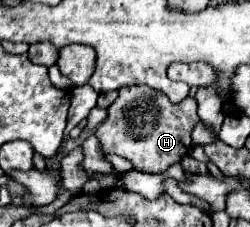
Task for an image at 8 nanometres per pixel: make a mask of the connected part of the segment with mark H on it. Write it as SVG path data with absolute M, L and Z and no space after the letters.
M126 85L118 89L116 101L108 107L108 117L96 129L96 137L100 139L104 153L116 153L122 159L134 165L134 171L140 173L164 173L172 163L178 163L192 147L192 129L200 123L198 105L194 97L186 97L180 103L172 103L162 91L156 91L148 85Z

